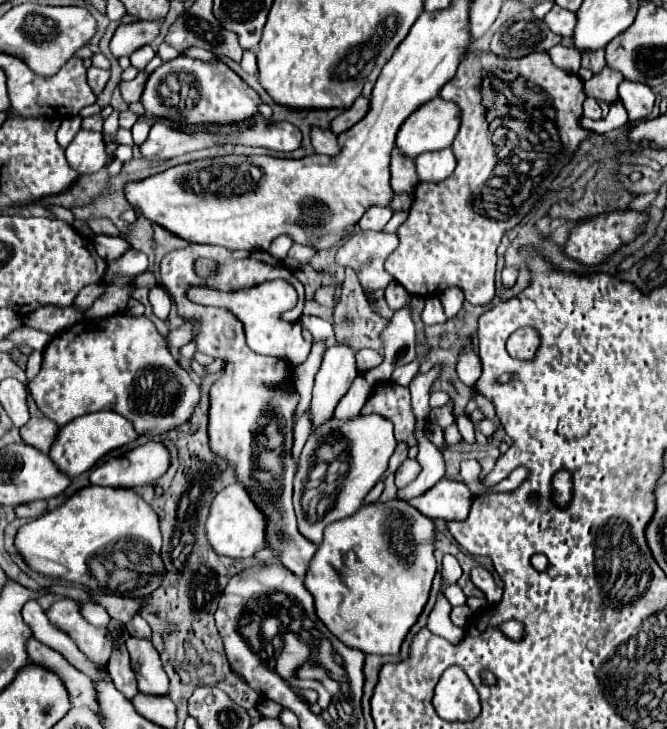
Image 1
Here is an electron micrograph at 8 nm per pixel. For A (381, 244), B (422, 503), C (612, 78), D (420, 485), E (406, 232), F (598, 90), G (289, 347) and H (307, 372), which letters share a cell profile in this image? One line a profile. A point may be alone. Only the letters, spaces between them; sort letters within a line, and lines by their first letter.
A
B
C F
D
E
G
H

